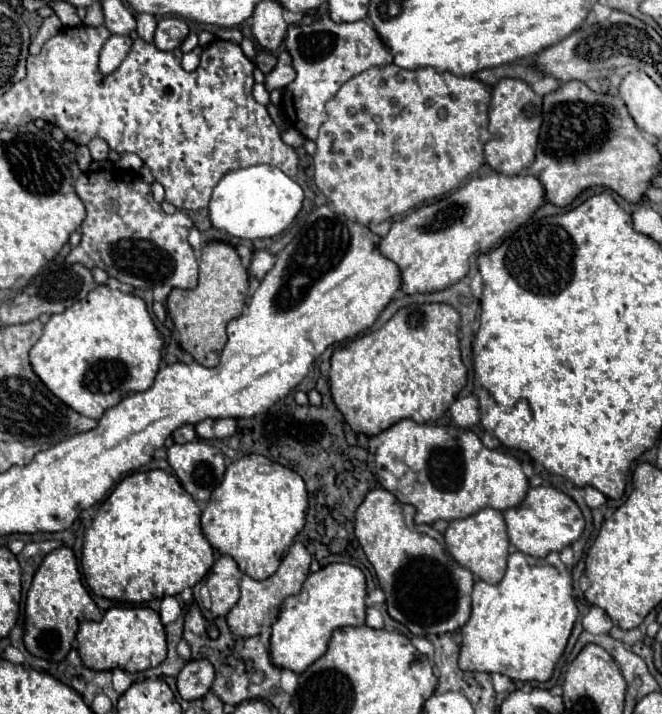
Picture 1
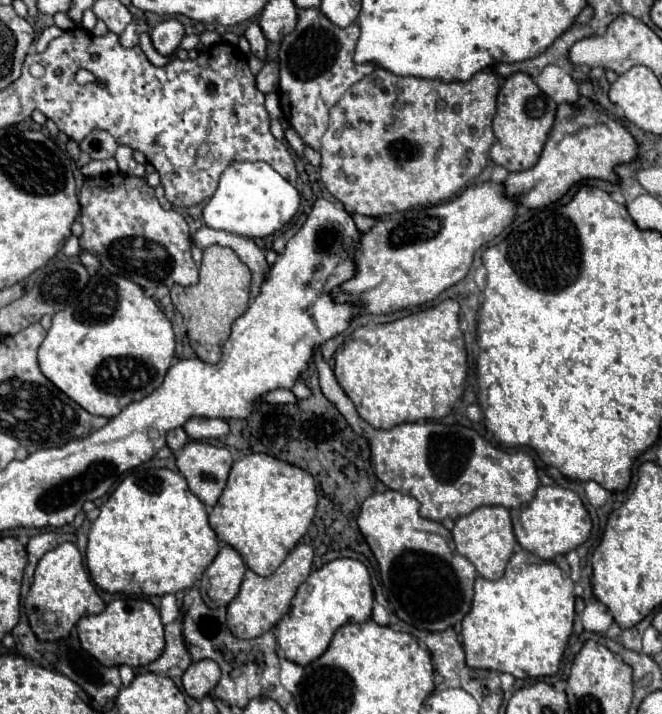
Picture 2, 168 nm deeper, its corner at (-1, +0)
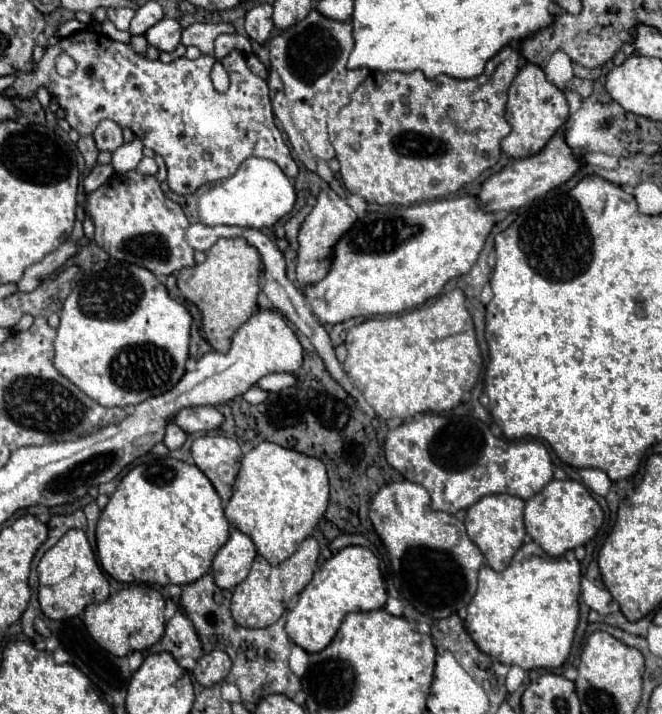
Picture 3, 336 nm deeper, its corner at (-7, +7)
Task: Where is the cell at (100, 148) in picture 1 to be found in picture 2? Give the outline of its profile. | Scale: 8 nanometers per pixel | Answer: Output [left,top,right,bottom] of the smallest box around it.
[81,130,117,160]

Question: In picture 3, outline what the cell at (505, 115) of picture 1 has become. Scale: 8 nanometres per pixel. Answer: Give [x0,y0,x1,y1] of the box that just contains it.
[501,63,569,159]

